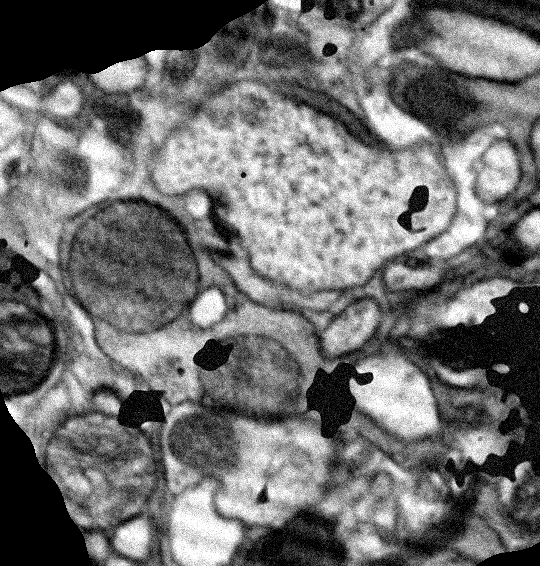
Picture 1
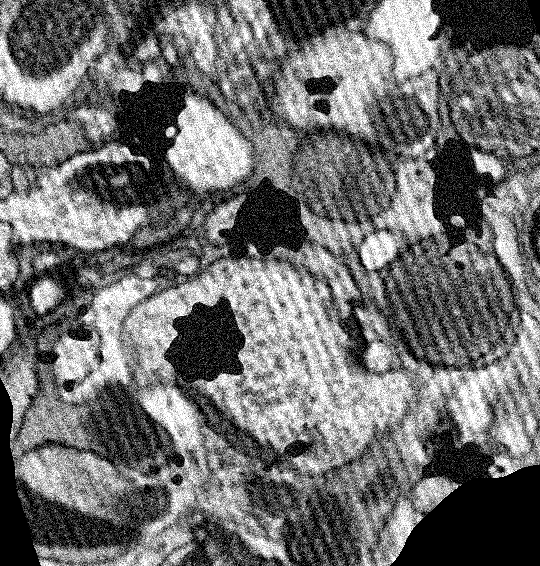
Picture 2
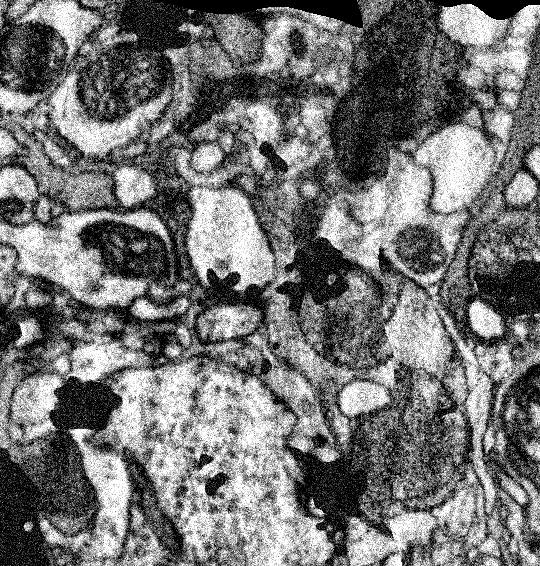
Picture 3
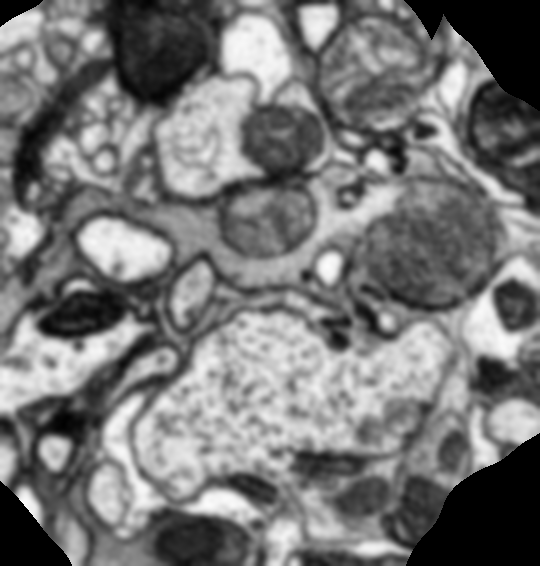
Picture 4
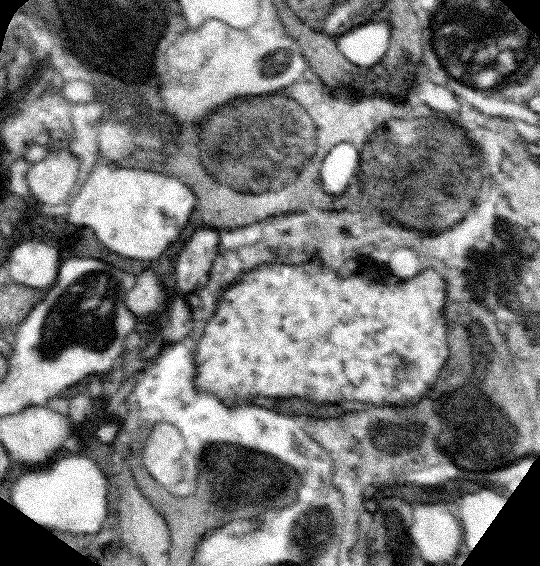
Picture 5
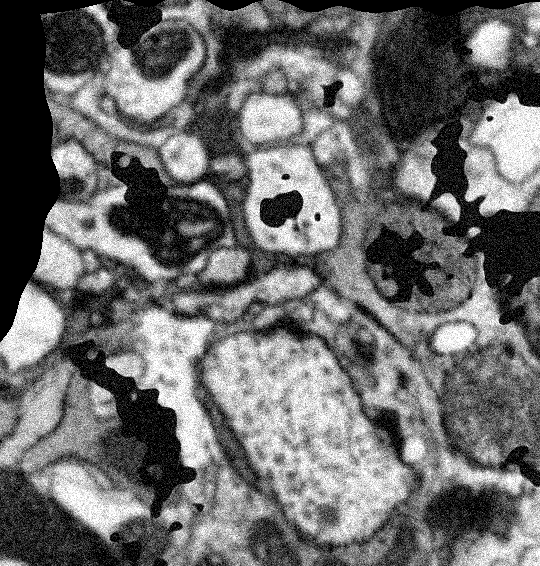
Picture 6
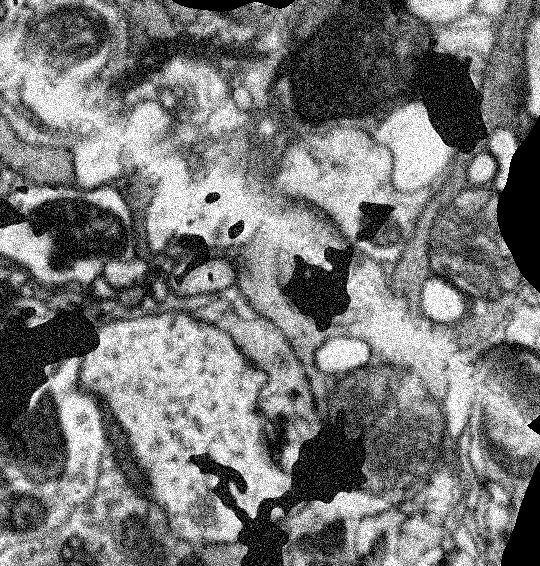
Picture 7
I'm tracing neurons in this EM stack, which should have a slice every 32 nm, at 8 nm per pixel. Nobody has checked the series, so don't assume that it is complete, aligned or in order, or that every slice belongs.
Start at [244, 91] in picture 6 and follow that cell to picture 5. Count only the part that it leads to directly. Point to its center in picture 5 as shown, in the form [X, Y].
[17, 178]

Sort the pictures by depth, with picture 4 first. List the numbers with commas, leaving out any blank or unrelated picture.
4, 1, 2, 3, 7, 5, 6

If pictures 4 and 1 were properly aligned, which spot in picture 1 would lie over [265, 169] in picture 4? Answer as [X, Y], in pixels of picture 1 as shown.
[235, 421]

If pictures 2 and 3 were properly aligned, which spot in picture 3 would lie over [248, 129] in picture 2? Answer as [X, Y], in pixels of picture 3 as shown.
[275, 242]

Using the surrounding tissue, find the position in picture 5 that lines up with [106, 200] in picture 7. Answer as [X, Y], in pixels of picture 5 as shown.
[72, 272]

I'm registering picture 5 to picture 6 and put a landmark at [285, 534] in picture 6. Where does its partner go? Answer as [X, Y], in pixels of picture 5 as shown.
[393, 416]

